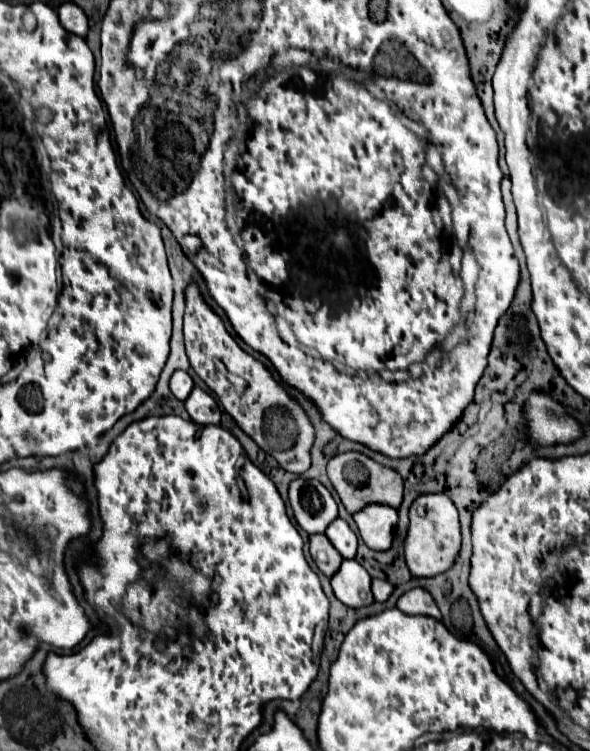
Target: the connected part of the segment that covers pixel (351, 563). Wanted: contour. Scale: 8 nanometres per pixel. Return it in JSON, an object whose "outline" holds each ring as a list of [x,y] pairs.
{"outline":[[[342,560],[340,570],[330,578],[334,596],[350,606],[362,608],[374,602],[370,592],[370,574],[356,560]]]}

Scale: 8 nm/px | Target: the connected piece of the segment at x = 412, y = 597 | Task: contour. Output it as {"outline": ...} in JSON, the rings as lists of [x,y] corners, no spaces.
{"outline":[[[412,588],[412,590],[404,592],[398,598],[396,606],[398,606],[398,610],[402,610],[404,614],[410,614],[410,616],[430,616],[434,620],[442,618],[434,598],[424,588]]]}

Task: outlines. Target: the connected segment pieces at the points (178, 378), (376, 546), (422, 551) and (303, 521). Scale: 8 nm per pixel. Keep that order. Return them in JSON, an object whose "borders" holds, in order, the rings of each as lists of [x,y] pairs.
{"borders":[[[[176,370],[172,374],[172,378],[170,378],[170,390],[172,390],[172,394],[178,400],[186,400],[190,396],[192,388],[194,388],[194,382],[192,382],[190,374],[186,374],[184,370]]],[[[370,504],[354,514],[354,522],[366,546],[372,550],[388,550],[398,524],[398,512],[384,504]]],[[[422,494],[410,506],[410,526],[404,540],[404,558],[412,576],[438,576],[454,564],[460,552],[460,522],[458,510],[446,494]]],[[[302,476],[290,484],[290,506],[298,526],[308,534],[324,532],[338,516],[338,506],[326,486]]]]}

